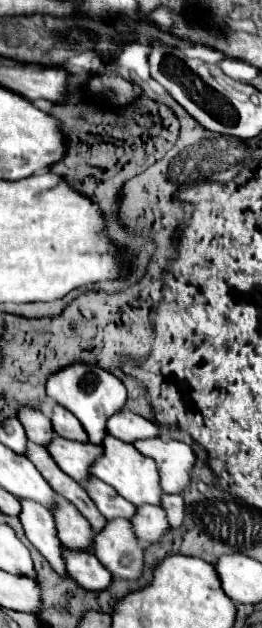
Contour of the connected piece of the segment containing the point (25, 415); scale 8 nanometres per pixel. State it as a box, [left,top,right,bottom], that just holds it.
[17,406,53,446]

